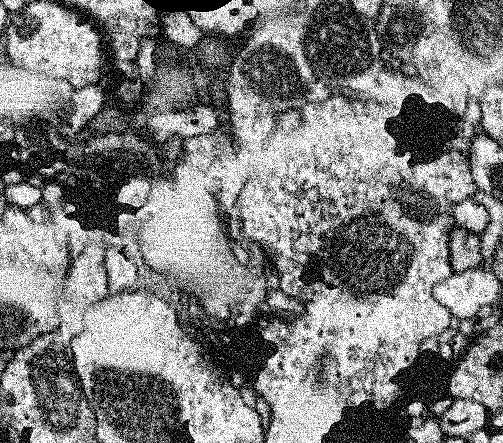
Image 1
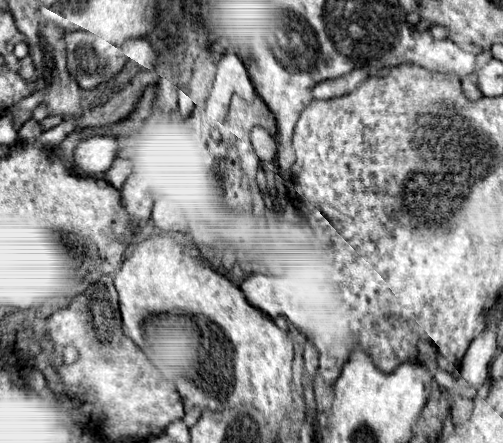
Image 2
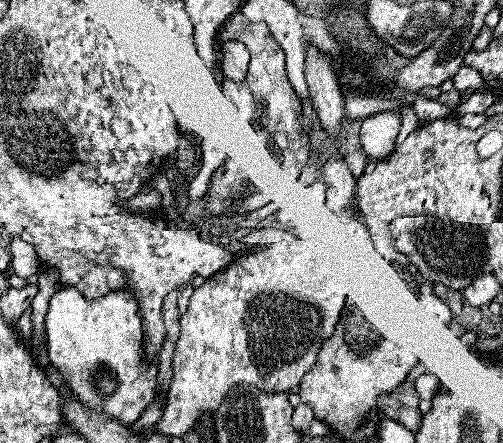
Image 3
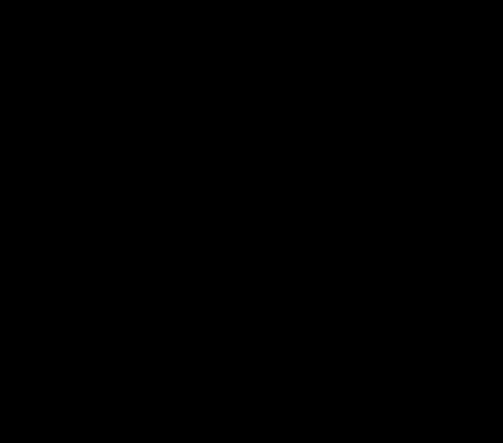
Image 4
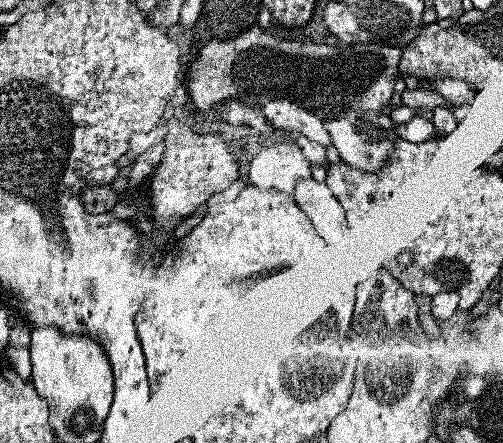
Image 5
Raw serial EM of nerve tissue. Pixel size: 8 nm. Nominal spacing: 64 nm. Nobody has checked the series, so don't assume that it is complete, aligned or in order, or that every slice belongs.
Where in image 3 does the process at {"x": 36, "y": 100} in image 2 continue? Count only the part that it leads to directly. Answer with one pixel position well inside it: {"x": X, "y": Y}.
{"x": 467, "y": 79}

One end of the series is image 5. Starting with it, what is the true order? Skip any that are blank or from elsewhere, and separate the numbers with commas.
5, 1, 3, 2

